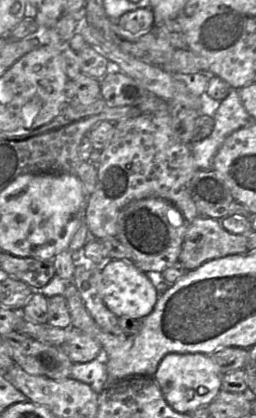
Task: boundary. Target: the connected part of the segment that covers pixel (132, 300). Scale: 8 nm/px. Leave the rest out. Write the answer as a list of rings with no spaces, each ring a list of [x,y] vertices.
[[[109,259],[102,265],[102,299],[118,318],[144,319],[154,309],[159,298],[154,276],[140,270],[135,264],[119,259]]]

